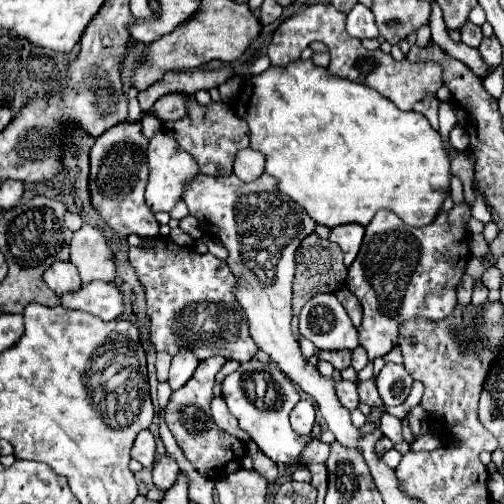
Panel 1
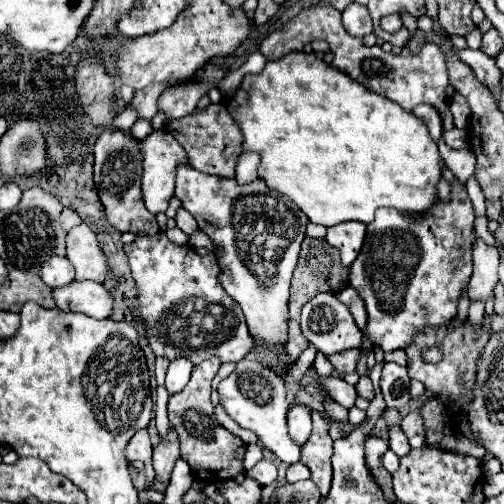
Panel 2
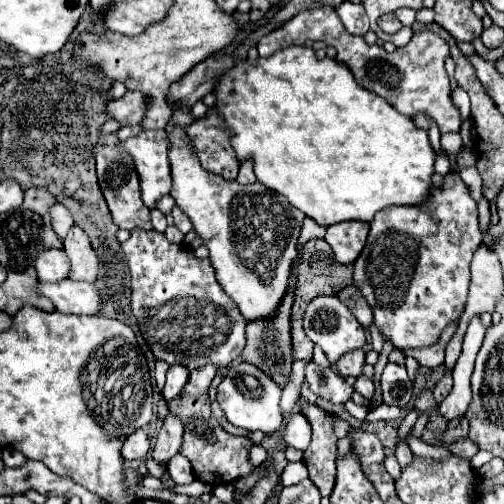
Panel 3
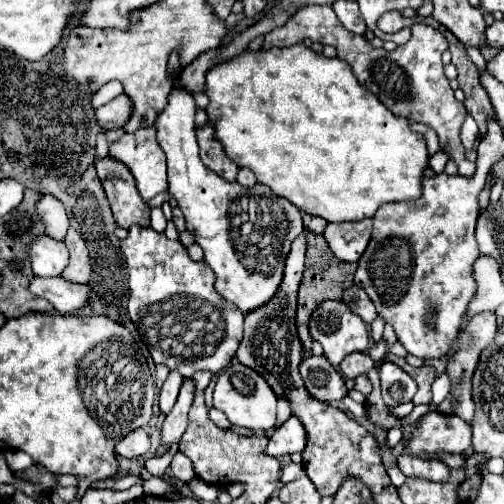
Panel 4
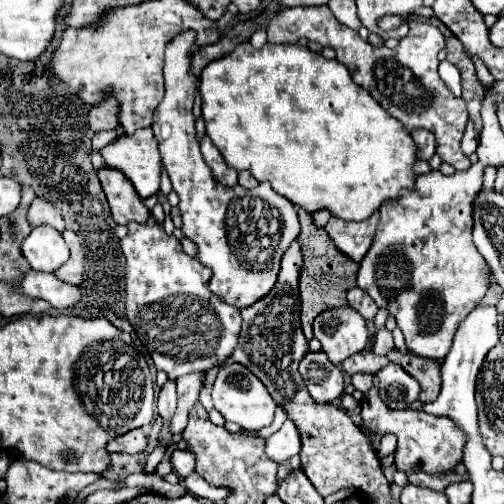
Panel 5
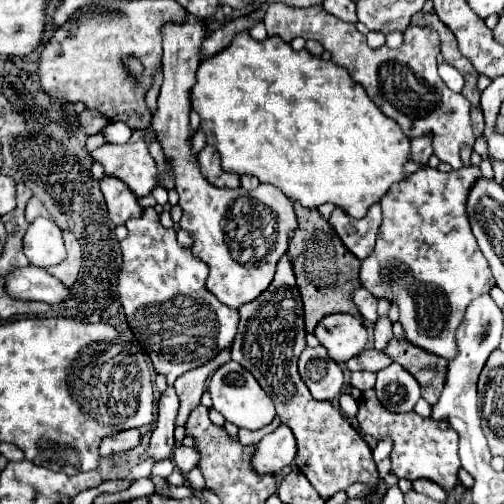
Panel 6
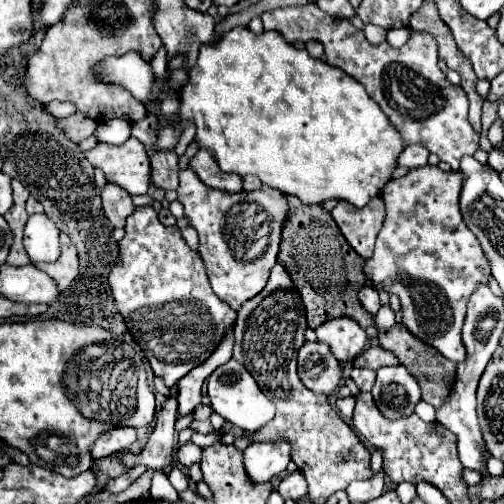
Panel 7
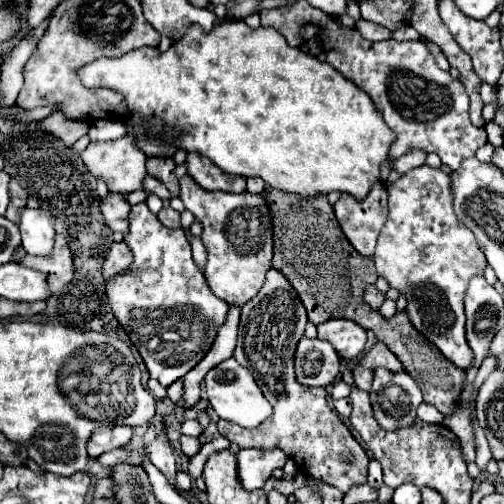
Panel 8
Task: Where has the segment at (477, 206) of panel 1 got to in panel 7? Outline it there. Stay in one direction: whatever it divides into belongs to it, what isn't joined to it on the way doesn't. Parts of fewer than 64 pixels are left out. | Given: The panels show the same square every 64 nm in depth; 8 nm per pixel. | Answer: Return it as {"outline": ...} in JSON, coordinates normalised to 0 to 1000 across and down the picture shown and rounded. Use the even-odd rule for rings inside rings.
{"outline":[[[619,4],[532,20],[520,28],[520,44],[528,60],[552,60],[571,87],[615,75],[639,83],[651,127],[683,139],[726,175],[794,262],[802,290],[837,286],[877,321],[893,325],[897,337],[909,337],[917,310],[937,310],[948,298],[952,266],[929,242],[929,190],[917,171],[893,167],[869,135],[865,79],[857,71],[821,63],[798,95],[778,95],[770,83],[738,91],[718,60],[702,56],[690,40],[651,32]]]}

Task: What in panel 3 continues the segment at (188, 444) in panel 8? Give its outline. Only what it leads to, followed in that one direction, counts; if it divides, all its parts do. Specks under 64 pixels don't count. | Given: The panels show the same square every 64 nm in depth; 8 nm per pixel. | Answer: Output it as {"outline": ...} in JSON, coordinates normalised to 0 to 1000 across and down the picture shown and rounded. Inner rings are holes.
{"outline":[[[349,901],[337,917],[333,917],[333,940],[349,960],[377,960],[385,956],[385,937],[381,925],[373,917],[373,909],[365,909],[361,901]]]}

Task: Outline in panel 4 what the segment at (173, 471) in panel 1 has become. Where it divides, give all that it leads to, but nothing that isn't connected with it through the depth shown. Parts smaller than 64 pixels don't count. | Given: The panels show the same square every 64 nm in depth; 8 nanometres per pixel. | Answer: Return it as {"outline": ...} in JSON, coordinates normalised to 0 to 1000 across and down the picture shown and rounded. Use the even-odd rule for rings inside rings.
{"outline":[[[365,750],[361,770],[357,770],[357,786],[349,794],[349,806],[329,825],[325,845],[321,845],[321,877],[325,881],[357,877],[357,869],[361,869],[369,845],[373,845],[373,813],[377,813],[381,794],[385,794],[385,770],[389,770],[385,754]]]}

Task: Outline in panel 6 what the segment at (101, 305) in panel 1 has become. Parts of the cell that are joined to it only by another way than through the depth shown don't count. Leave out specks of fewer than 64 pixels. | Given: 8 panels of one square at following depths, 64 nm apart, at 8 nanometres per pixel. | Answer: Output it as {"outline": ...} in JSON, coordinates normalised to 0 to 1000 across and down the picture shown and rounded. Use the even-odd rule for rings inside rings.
{"outline":[[[48,528],[16,540],[8,548],[12,579],[36,595],[75,595],[91,603],[111,603],[135,591],[135,571],[119,563],[107,548],[99,548],[87,532]]]}

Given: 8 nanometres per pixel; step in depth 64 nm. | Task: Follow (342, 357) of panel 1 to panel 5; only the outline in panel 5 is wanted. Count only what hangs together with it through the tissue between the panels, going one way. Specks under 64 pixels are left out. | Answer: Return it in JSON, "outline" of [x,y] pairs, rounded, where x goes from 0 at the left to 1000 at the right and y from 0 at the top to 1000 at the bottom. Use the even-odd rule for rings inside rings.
{"outline":[[[726,694],[726,698],[710,698],[706,706],[694,706],[690,714],[679,718],[679,734],[687,742],[706,742],[706,738],[734,738],[734,742],[746,742],[754,730],[762,730],[774,714],[766,706],[750,706],[742,702],[738,694]]]}

